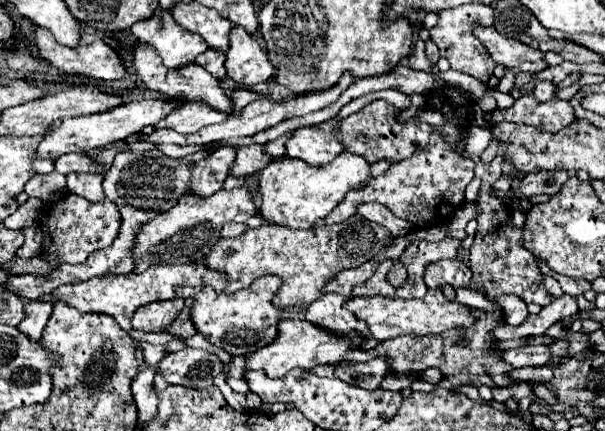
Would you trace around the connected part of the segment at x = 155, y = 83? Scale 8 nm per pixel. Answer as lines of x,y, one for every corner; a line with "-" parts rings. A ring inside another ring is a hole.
141,43
133,51
133,67
135,67
139,79
145,83
145,87
149,87
153,91
159,91
163,95
169,95
169,97
175,97
175,99
181,99
181,101
205,101
211,107
221,109
225,113
229,113
229,109
233,109
229,97
219,87
219,81
209,71
201,69
201,65
197,65
197,63
189,63
181,69
169,69
169,67
163,65
161,57
157,55
157,51
153,47

